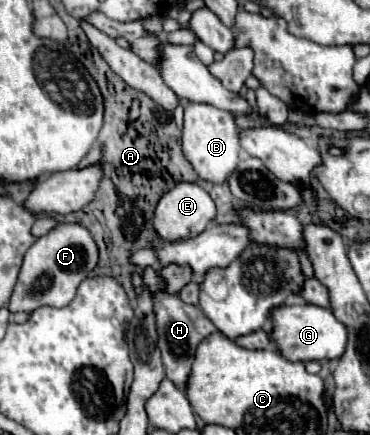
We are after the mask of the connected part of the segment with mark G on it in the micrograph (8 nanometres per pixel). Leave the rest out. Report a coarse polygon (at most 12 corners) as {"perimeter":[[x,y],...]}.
{"perimeter":[[282,306],[270,338],[288,360],[334,360],[348,330],[332,310]]}

